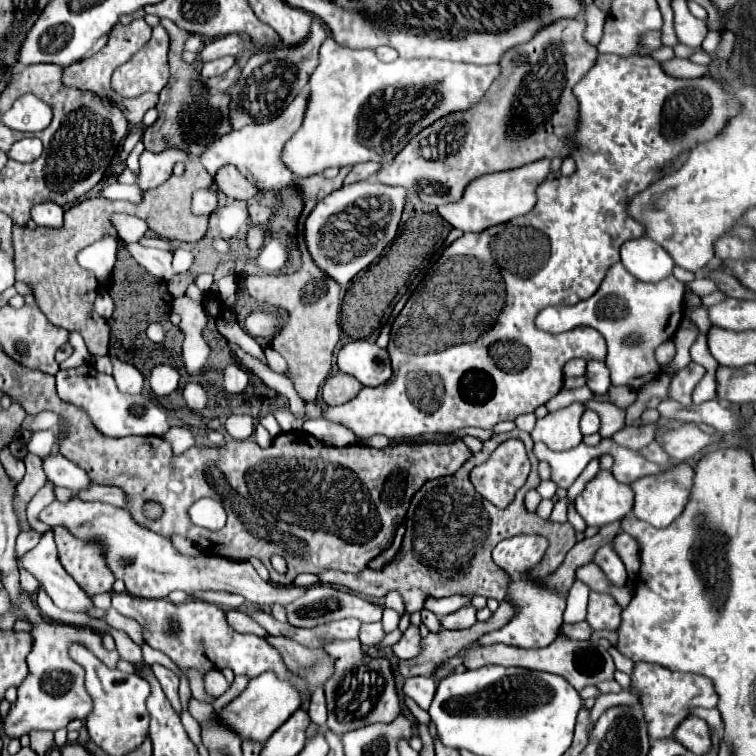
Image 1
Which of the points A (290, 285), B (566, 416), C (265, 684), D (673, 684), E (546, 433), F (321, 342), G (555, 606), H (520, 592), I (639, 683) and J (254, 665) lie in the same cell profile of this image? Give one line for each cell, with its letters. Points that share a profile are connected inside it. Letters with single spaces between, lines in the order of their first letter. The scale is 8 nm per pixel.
A F
B E
C
D I
G H
J

